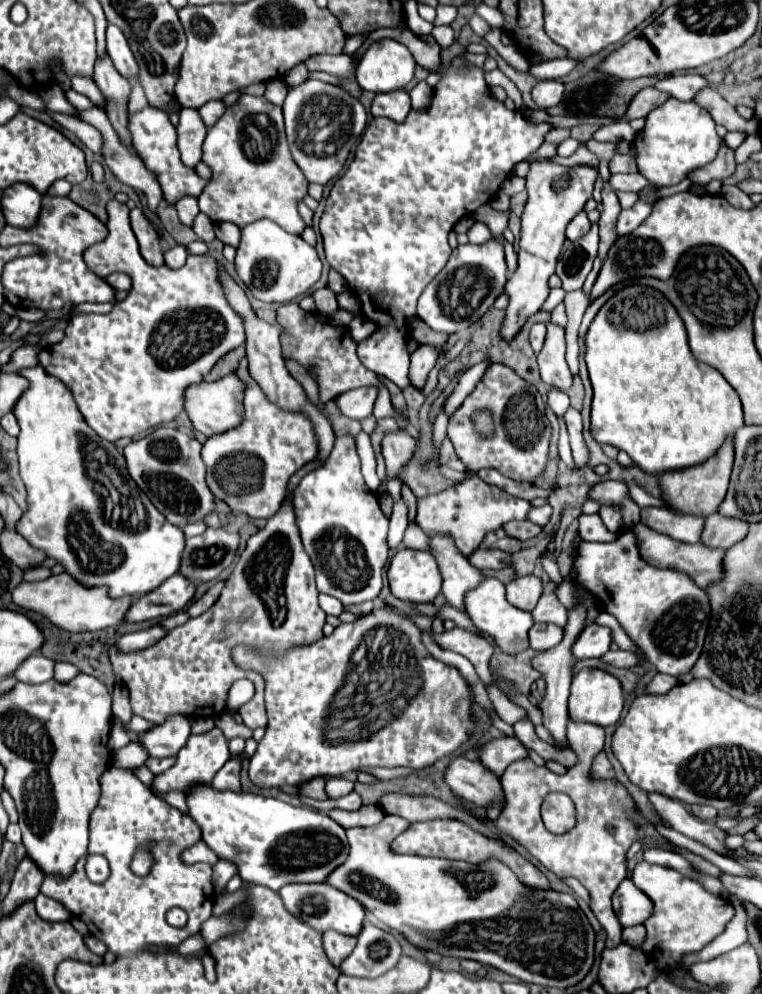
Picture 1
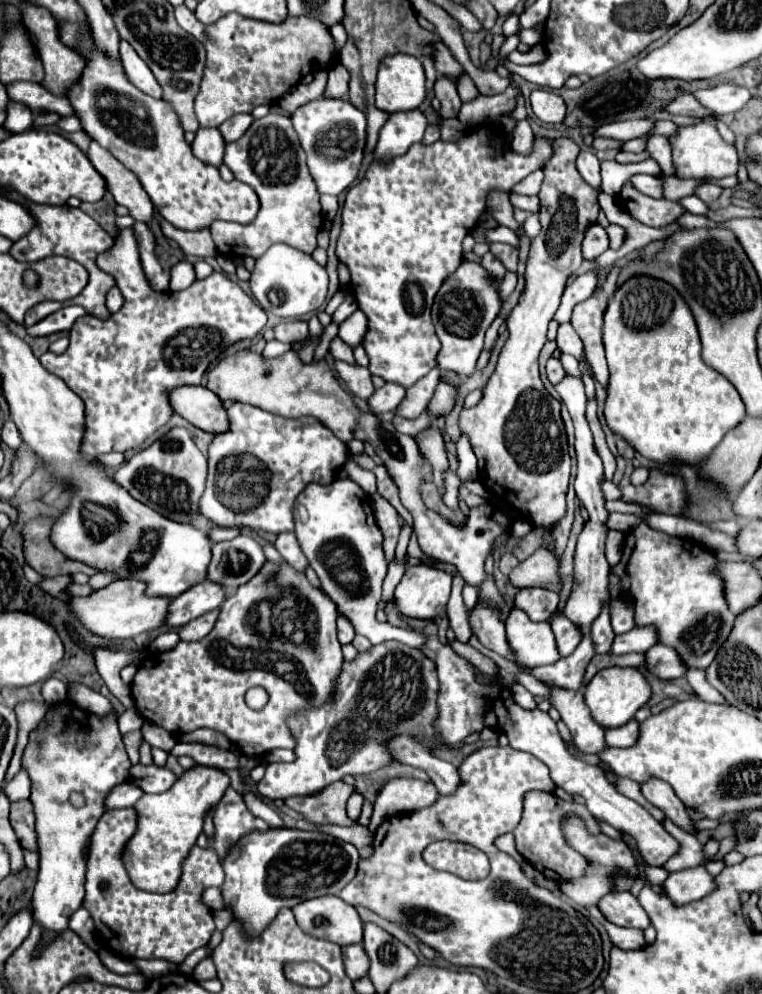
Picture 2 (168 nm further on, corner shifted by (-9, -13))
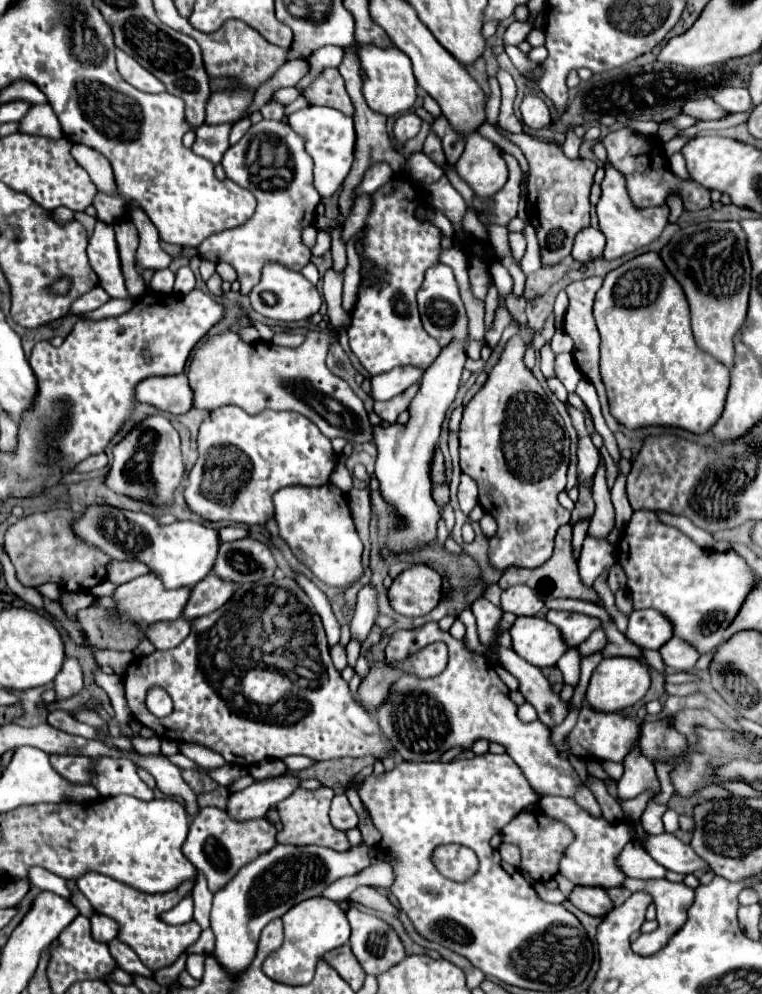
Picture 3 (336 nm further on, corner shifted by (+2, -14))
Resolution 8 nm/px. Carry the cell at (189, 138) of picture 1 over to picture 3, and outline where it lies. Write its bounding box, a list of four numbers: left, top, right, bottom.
[193,124,231,164]

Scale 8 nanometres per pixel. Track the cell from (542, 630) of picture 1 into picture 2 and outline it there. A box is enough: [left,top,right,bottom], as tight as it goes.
[550,613,582,657]

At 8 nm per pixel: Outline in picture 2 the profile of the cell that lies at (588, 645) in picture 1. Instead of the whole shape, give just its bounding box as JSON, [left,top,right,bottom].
[612,627,658,655]

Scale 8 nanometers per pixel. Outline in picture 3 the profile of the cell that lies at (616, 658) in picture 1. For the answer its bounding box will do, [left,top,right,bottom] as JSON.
[659,638,699,672]

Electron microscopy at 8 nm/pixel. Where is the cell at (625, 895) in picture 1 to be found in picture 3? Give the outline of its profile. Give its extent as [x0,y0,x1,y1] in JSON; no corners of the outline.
[571,886,615,918]

